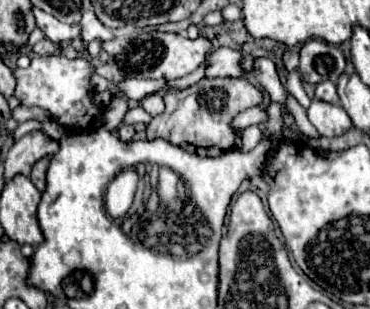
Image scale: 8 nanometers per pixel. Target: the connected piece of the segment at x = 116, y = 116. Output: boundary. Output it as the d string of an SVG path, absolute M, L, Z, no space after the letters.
M117 97L112 100L112 103L105 110L107 112L102 113L102 126L109 131L117 129L129 110L128 102L124 97Z

